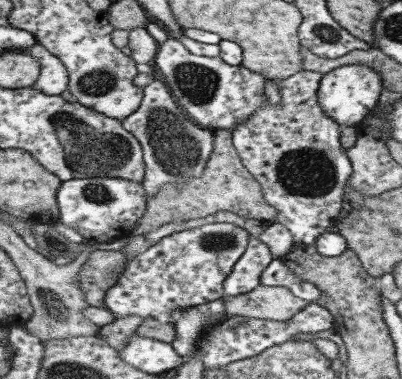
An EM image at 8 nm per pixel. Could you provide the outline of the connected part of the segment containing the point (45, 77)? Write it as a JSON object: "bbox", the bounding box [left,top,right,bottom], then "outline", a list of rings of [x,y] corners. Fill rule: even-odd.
{"bbox":[26,43,68,95],"outline":[[[37,43],[33,44],[26,52],[39,63],[40,67],[40,74],[32,85],[33,88],[49,95],[60,95],[65,89],[68,89],[67,70],[55,55]]]}

